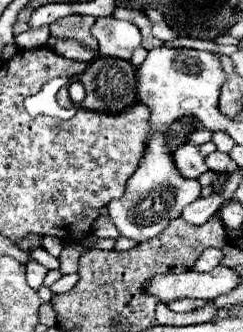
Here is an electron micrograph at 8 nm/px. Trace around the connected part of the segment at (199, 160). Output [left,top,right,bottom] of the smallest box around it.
[175,143,207,177]

